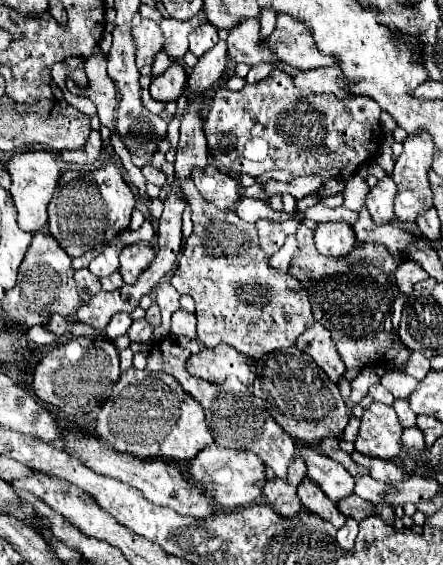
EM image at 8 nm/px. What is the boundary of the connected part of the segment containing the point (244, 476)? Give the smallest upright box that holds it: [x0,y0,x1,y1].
[188,443,266,509]

